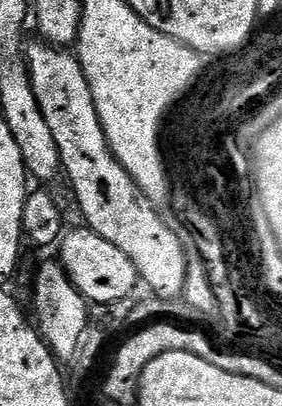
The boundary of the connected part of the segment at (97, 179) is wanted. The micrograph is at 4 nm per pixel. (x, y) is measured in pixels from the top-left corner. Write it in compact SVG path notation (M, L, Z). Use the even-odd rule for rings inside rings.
M44 42L28 44L27 70L29 81L33 84L33 92L41 106L43 117L51 128L51 137L55 137L55 145L59 145L61 165L64 174L69 174L69 183L73 186L73 195L81 206L81 215L84 226L89 230L99 233L107 241L114 243L135 265L137 274L142 284L149 283L154 296L158 299L173 301L184 292L185 268L187 258L177 235L161 220L158 208L135 185L135 181L121 168L121 164L113 156L109 142L105 136L103 125L99 121L99 113L91 97L91 85L87 85L87 77L81 68L81 62L76 54L65 49L50 49Z

